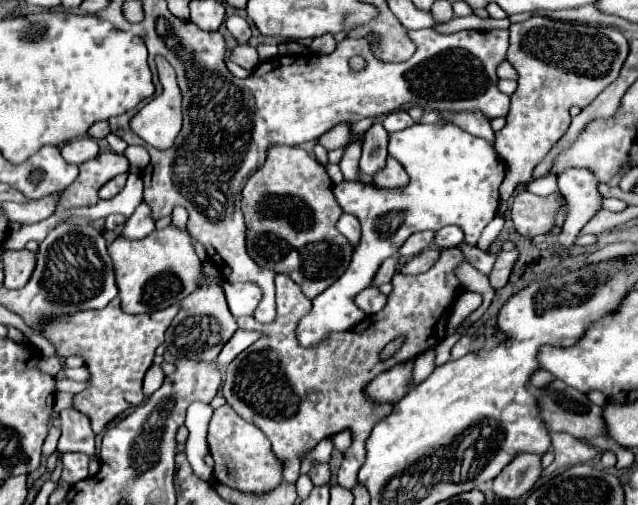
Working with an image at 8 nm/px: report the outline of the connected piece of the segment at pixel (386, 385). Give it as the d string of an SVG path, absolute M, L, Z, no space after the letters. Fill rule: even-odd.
M406 361L406 365L396 365L396 369L380 373L366 387L366 393L374 401L396 403L398 399L402 399L410 391L410 387L408 387L410 379L412 379L412 361Z

